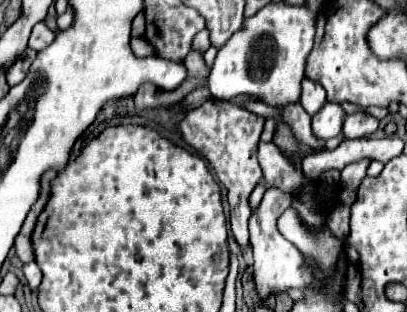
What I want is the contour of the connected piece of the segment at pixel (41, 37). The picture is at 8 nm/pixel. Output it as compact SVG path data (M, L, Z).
M40 21L40 23L36 23L36 27L32 29L28 47L34 49L34 51L42 51L42 49L46 49L46 47L54 41L54 37L56 37L54 31L50 31L50 29L44 25L44 21Z

